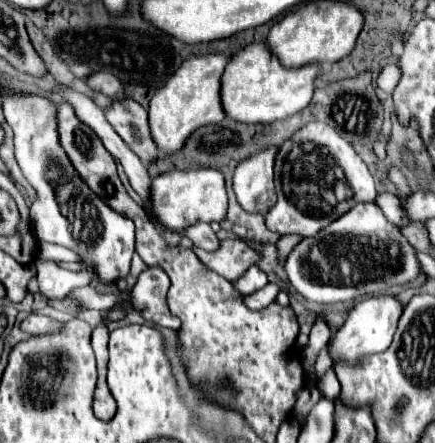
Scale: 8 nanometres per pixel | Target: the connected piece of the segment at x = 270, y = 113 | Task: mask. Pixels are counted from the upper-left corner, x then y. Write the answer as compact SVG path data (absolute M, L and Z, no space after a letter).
M267 41L251 43L239 49L225 73L221 85L221 101L229 119L241 123L273 123L277 119L291 117L305 109L315 93L315 79L319 75L319 65L305 65L299 69L283 69L277 55L269 49Z

